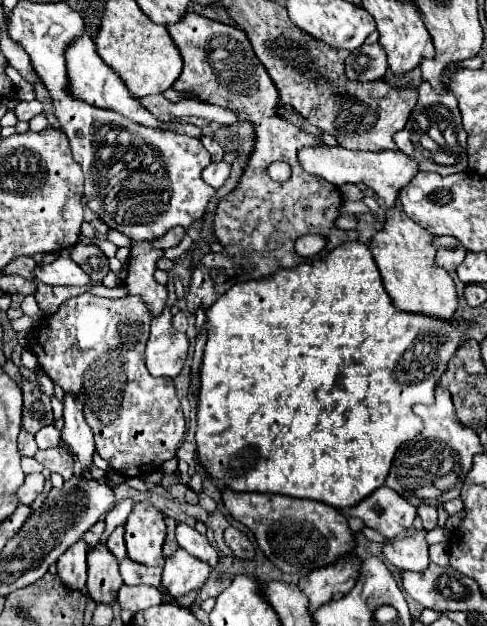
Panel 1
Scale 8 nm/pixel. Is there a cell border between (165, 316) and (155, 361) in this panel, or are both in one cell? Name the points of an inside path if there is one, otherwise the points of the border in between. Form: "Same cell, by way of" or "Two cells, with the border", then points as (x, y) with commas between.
Same cell, by way of (162, 342), (150, 352)

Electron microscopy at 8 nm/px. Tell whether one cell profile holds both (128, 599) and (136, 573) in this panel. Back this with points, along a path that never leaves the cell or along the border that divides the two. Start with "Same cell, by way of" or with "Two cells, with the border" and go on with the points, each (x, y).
Two cells, with the border (123, 584), (129, 586), (147, 585), (158, 588)

